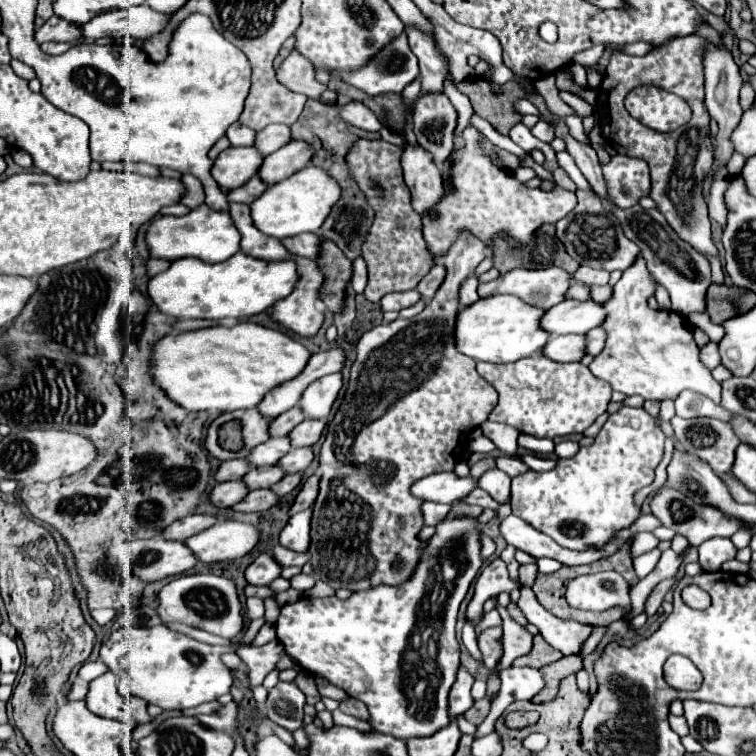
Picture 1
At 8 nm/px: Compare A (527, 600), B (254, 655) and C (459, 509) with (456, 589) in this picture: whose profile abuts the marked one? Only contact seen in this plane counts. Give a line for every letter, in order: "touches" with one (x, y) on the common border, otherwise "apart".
A: apart
B: touches (282, 644)
C: touches (462, 517)

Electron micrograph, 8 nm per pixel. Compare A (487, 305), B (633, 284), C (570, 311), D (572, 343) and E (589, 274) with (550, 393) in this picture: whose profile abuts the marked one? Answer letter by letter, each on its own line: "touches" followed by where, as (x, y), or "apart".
A: touches (508, 362)
B: touches (600, 378)
C: apart
D: touches (558, 360)
E: apart

